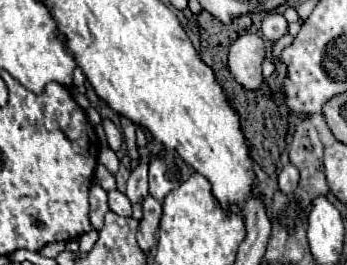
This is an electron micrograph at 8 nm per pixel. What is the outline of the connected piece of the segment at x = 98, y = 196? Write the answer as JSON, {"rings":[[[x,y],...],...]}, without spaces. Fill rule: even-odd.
{"rings":[[[92,185],[90,187],[90,225],[100,231],[100,227],[104,225],[104,215],[108,211],[108,205],[106,205],[106,191],[100,187],[100,185]]]}

